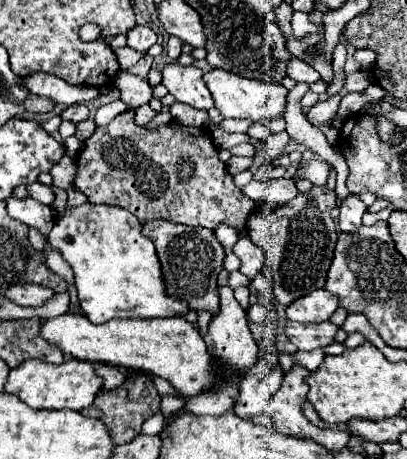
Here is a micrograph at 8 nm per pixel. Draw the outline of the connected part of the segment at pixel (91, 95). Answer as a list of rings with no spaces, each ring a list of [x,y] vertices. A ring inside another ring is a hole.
[[[32,74],[24,78],[26,88],[36,94],[36,96],[46,96],[56,104],[64,104],[64,106],[72,106],[72,104],[82,104],[88,100],[94,100],[98,96],[98,88],[94,86],[72,86],[56,76],[50,74]]]

